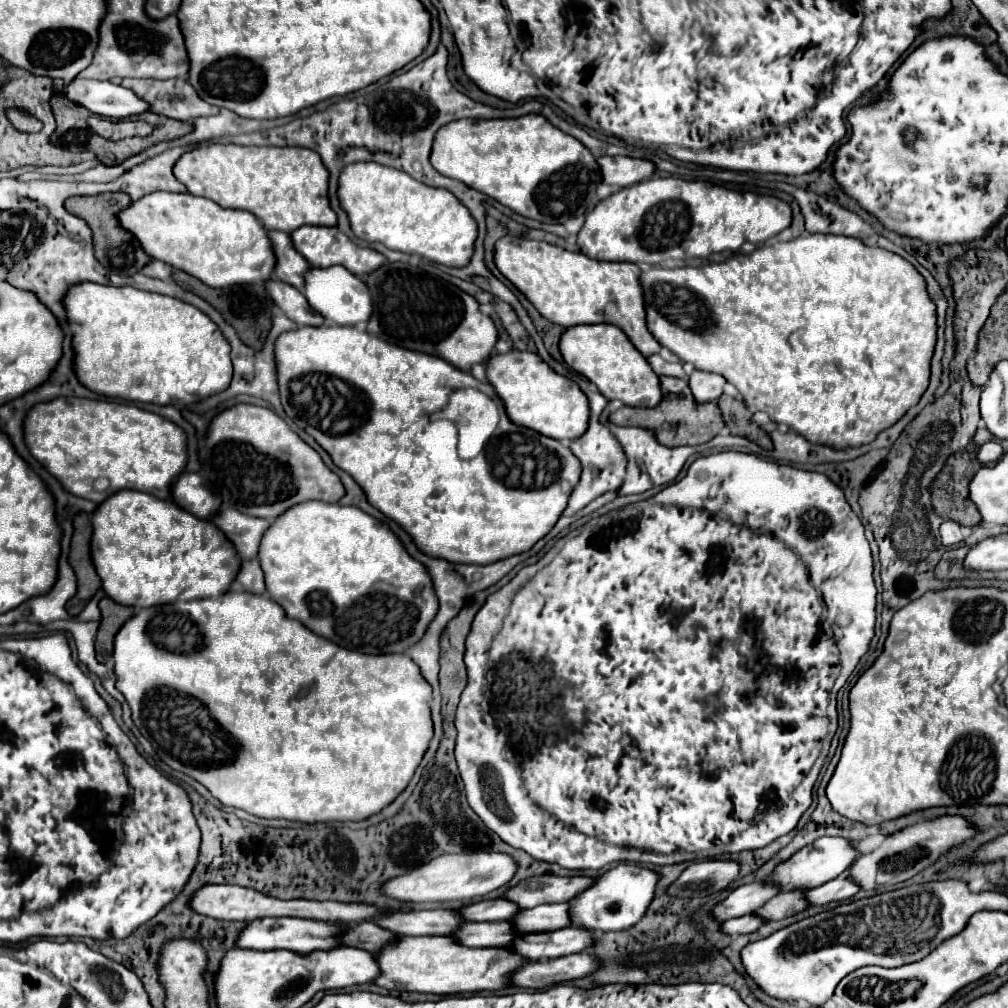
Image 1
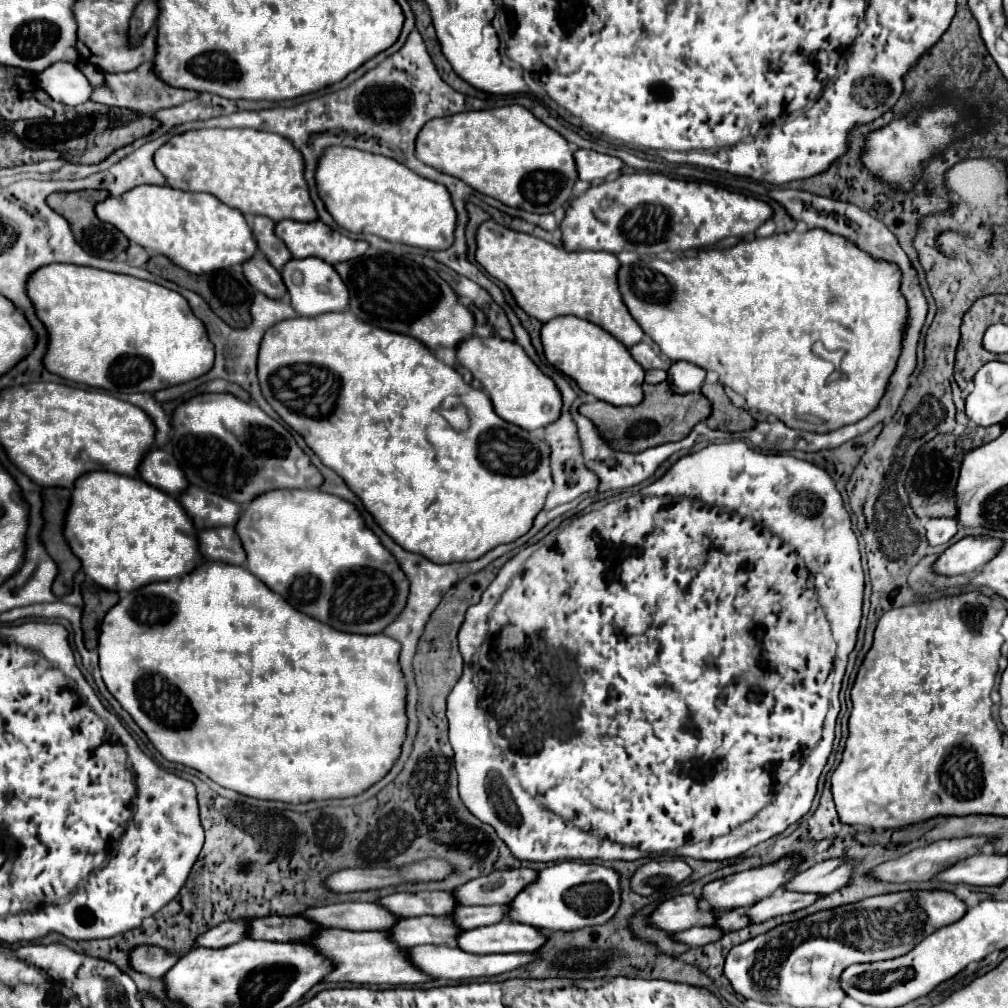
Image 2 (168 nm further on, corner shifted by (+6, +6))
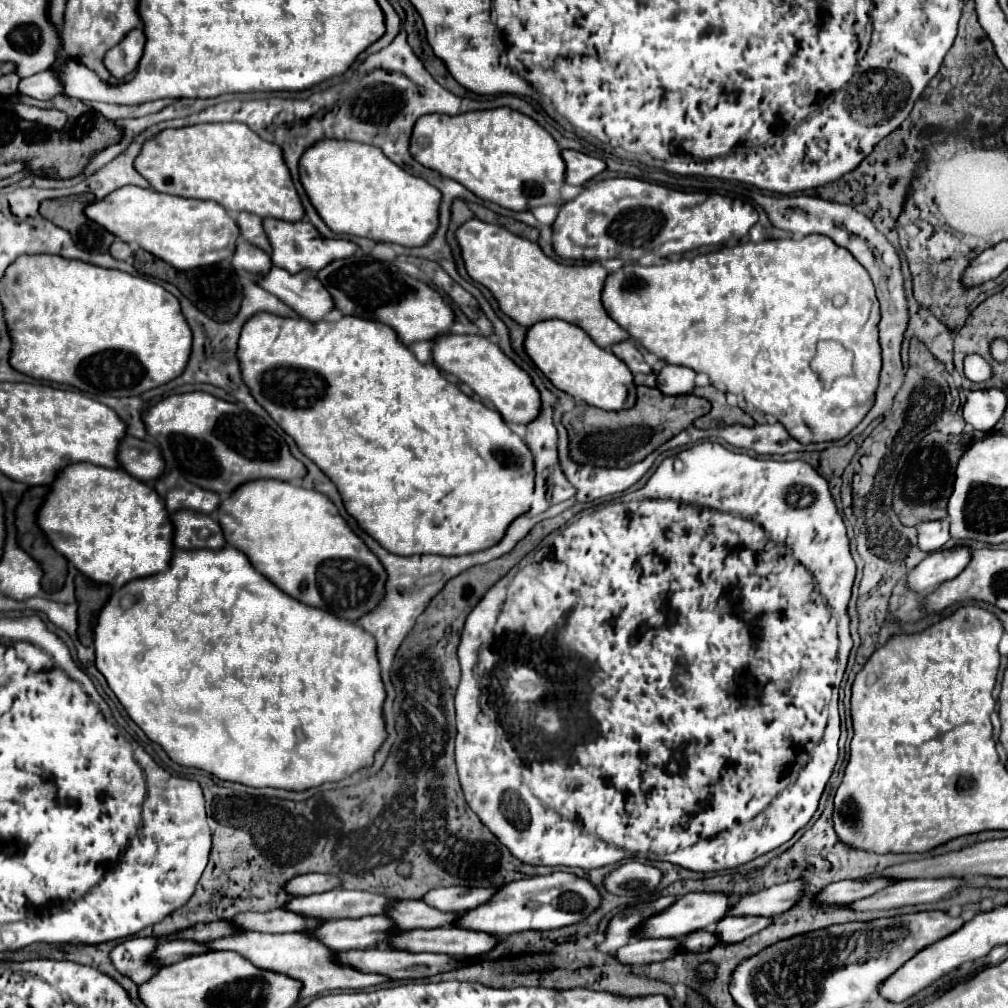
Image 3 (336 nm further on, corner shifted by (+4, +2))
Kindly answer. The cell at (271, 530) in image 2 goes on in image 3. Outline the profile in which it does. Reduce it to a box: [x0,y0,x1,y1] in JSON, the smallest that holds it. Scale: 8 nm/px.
[218,480,386,622]

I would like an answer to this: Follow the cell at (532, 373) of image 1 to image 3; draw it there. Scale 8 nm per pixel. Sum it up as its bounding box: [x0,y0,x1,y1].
[434,336,542,424]

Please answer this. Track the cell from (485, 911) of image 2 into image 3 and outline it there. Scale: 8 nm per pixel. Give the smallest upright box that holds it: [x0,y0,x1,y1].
[388,900,462,930]

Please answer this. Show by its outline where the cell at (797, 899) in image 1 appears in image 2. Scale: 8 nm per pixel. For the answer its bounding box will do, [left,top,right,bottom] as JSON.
[714,910,750,934]

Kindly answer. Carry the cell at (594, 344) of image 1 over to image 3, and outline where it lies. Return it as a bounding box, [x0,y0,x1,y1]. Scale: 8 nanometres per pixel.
[526,320,636,410]

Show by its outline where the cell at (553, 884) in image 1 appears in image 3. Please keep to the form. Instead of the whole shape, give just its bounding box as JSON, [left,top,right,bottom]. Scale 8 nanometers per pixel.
[422,886,502,912]

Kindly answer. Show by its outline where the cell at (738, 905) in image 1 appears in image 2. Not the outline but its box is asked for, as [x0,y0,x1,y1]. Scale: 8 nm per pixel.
[648,894,716,934]

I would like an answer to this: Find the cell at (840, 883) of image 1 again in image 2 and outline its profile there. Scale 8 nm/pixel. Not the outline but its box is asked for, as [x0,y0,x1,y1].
[744,890,818,924]

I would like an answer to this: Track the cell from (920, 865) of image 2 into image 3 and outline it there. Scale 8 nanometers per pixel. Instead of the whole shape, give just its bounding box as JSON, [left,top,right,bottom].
[818,878,900,902]

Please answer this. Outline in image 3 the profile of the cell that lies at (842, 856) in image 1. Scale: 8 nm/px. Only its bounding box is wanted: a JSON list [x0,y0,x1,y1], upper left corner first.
[638,892,732,938]

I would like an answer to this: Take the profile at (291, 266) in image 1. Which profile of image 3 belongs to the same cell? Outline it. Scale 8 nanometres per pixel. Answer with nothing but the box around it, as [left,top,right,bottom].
[236,212,272,254]

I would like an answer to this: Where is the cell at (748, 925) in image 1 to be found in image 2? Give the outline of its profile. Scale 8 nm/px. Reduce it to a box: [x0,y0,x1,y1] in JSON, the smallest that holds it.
[670,926,722,948]

